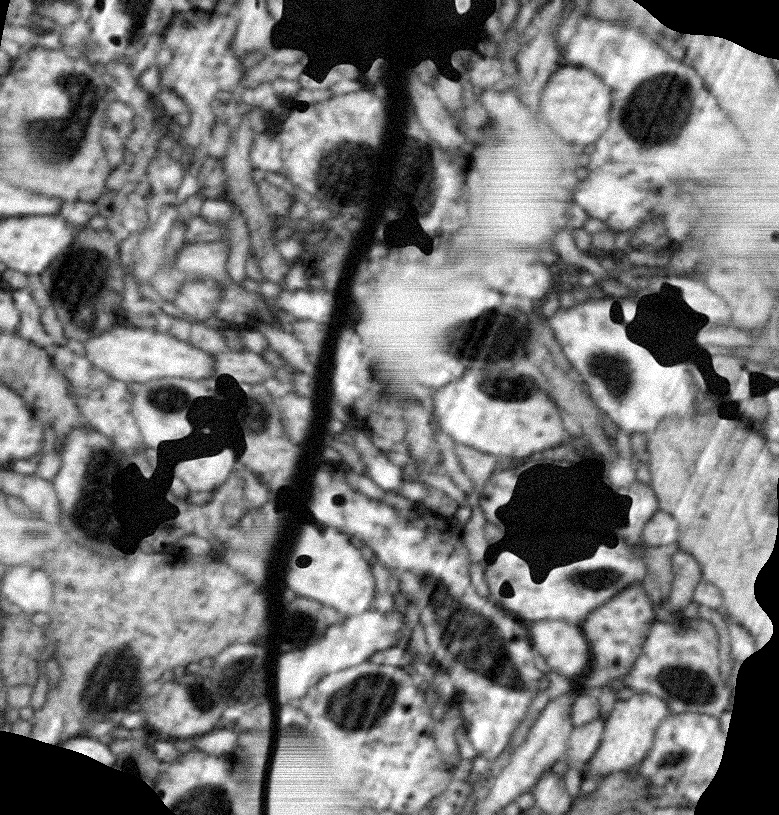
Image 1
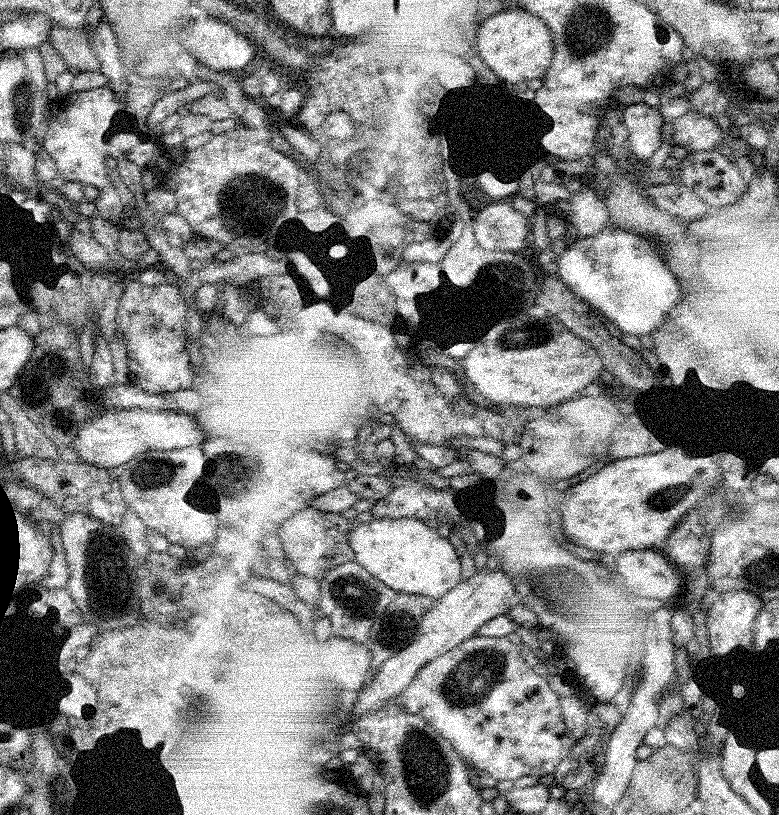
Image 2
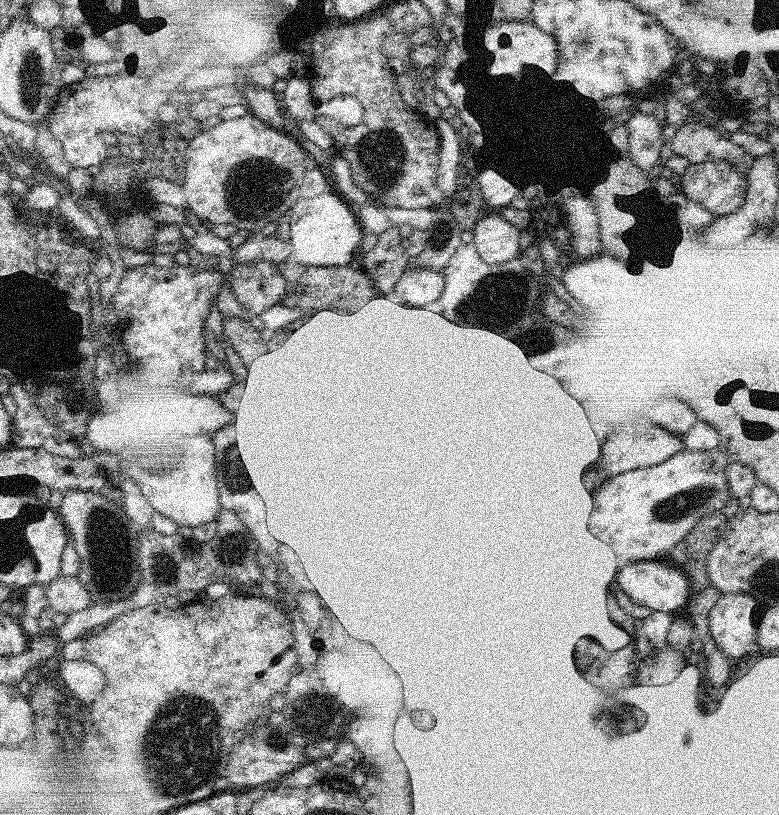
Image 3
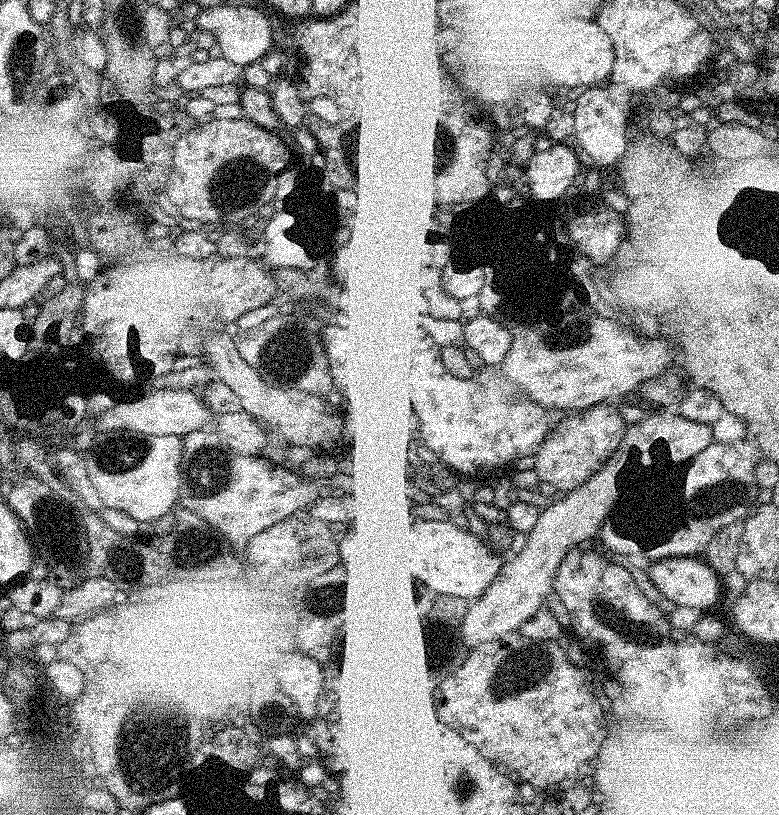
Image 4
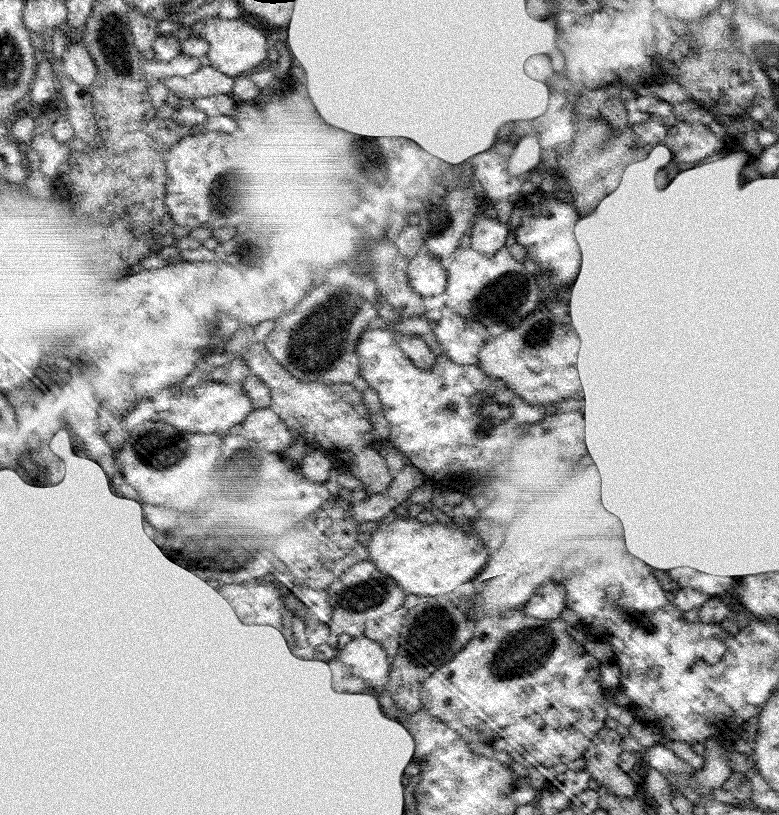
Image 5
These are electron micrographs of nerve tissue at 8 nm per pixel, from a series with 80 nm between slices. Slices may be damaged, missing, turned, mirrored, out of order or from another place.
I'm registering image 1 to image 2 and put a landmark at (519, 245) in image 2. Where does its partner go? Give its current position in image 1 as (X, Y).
(533, 295)

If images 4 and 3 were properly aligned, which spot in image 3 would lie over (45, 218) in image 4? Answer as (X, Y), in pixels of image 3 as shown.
(61, 217)

